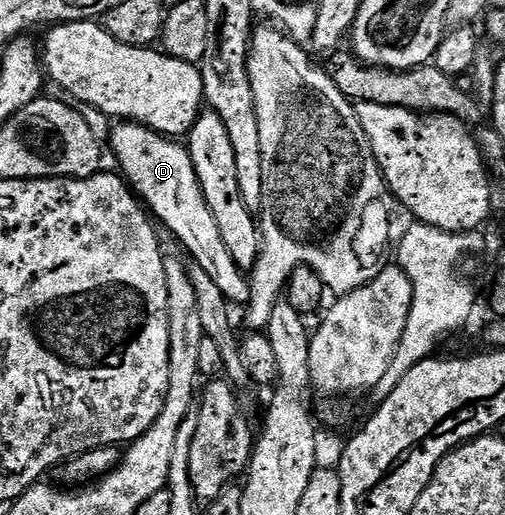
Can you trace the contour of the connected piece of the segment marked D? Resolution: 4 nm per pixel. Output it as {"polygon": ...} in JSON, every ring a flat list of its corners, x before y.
{"polygon":[[122,120,114,125,117,126,113,129,113,153,117,156,118,163,121,164,120,172,133,192,143,202,146,210,158,222,161,220,177,236,178,243,193,256,192,264,203,267,203,271,207,271,207,276,219,286,219,291,223,291,226,299,234,306,244,306,249,299,249,277,238,267,235,259,231,259,231,251,227,251,223,243,223,235,219,235,215,215,211,215,211,207,207,207,207,199,195,175,195,167,188,148,180,140,170,139,163,133,148,129,145,125,138,125,136,121]]}

